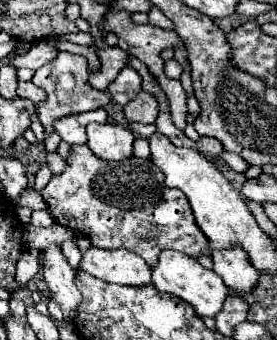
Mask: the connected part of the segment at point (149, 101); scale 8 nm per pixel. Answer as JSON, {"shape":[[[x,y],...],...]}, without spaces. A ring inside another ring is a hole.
{"shape":[[[140,91],[124,107],[124,117],[128,121],[138,121],[138,123],[154,123],[156,117],[158,117],[158,103],[156,103],[156,99],[150,93]]]}

